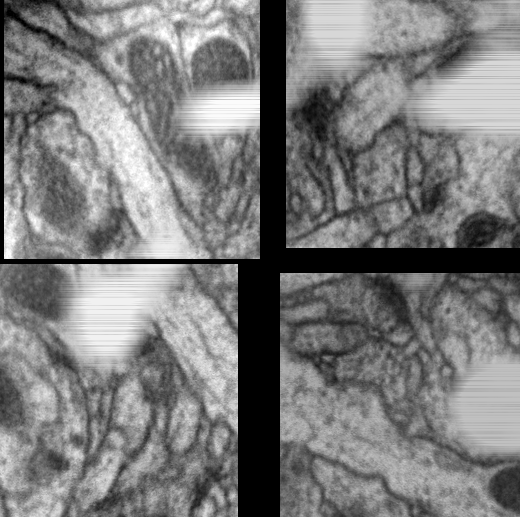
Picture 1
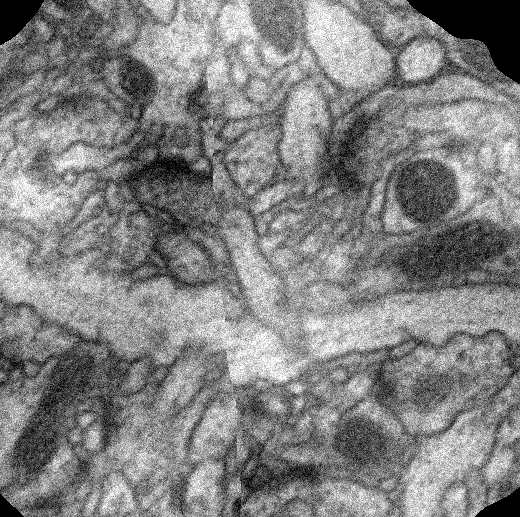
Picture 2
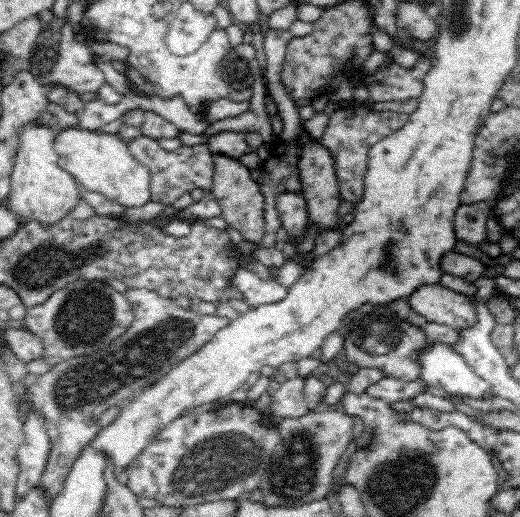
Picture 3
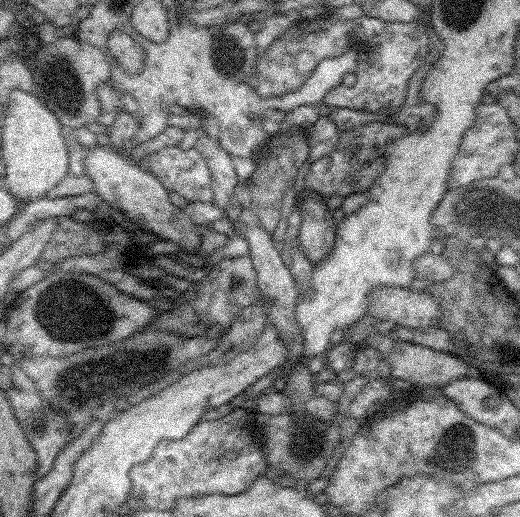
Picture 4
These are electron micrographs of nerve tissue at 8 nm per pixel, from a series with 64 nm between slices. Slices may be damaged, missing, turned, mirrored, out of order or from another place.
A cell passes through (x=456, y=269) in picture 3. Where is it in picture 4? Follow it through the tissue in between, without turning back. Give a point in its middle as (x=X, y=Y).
(x=432, y=269)

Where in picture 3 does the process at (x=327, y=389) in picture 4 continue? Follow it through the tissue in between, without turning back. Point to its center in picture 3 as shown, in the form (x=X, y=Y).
(x=429, y=489)

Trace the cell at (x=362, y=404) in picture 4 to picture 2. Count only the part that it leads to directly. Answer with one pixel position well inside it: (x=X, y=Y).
(x=361, y=442)

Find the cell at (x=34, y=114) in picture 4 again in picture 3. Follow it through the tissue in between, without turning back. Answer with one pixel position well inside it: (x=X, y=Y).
(x=40, y=191)

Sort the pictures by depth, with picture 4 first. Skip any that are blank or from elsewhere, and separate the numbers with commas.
4, 2, 1, 3

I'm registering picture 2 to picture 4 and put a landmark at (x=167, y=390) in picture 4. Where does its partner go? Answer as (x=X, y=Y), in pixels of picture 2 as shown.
(x=422, y=295)

